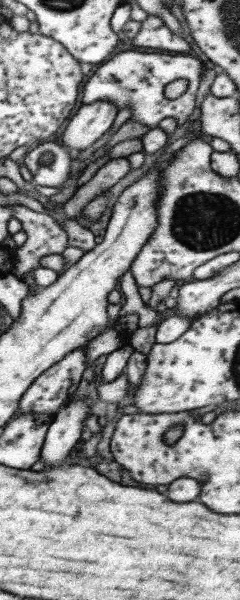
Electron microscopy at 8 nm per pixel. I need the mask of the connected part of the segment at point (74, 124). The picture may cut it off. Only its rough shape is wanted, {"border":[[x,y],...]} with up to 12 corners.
{"border":[[111,101],[81,104],[66,123],[62,143],[90,147],[113,124]]}

